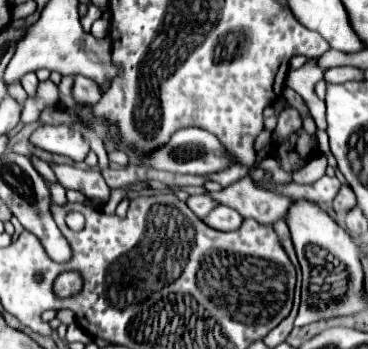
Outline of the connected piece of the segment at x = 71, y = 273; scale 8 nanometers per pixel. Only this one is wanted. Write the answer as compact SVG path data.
M68 270L62 272L56 280L54 280L54 294L58 298L70 298L76 296L82 290L82 274L78 270Z

